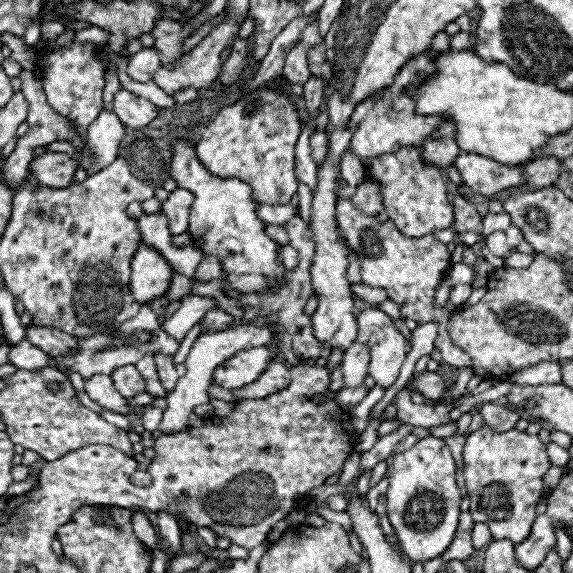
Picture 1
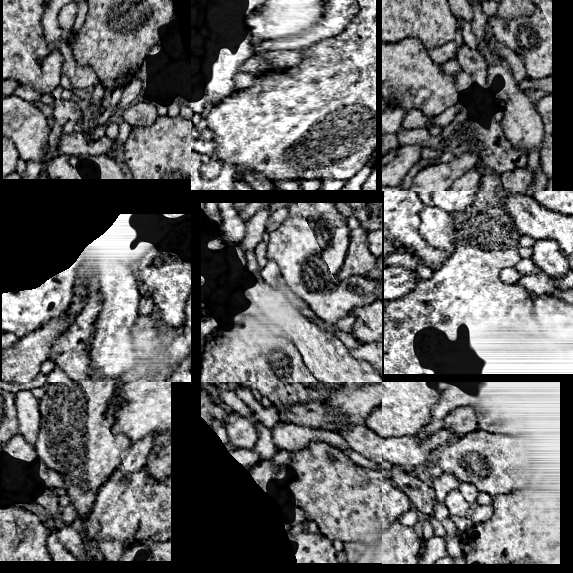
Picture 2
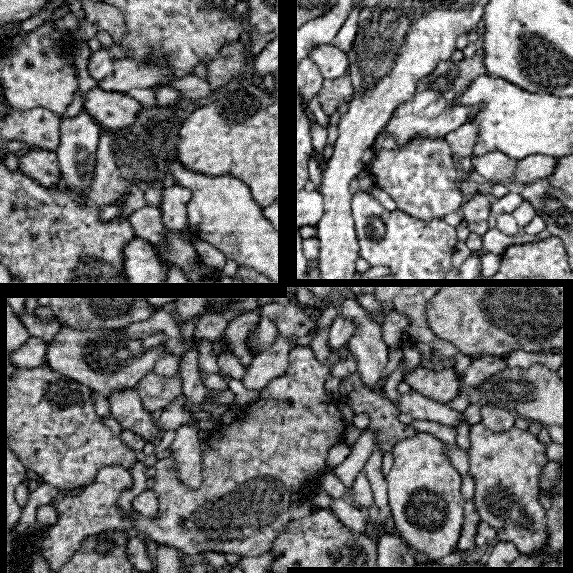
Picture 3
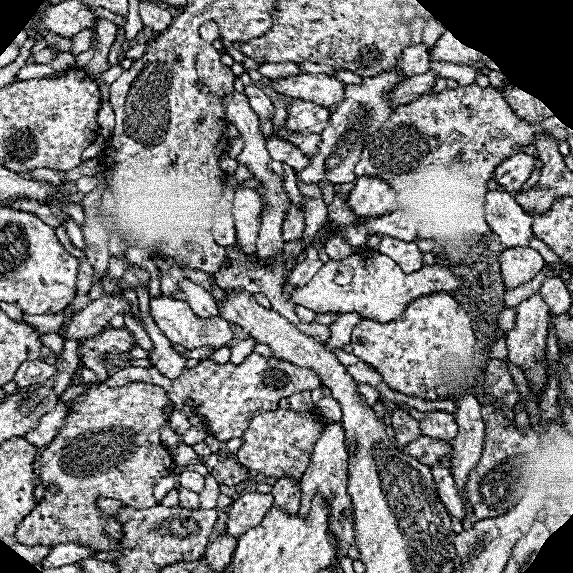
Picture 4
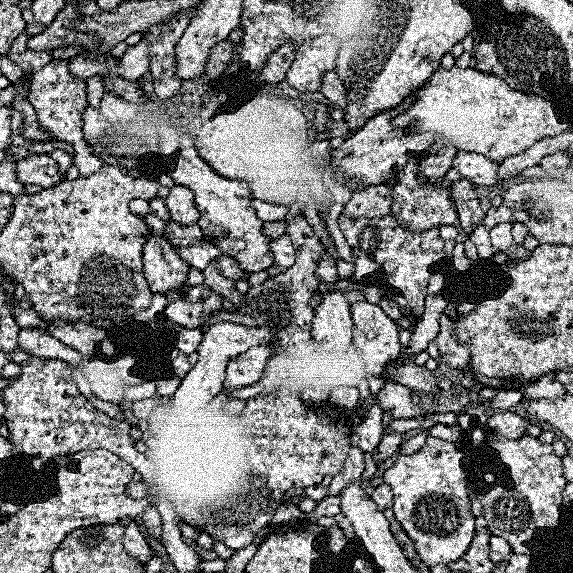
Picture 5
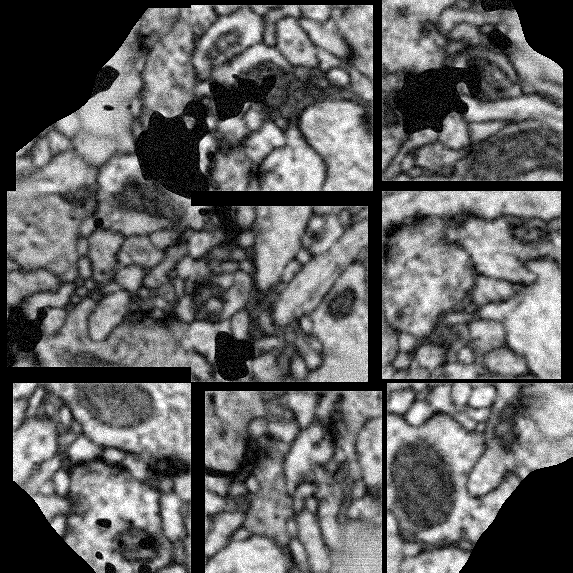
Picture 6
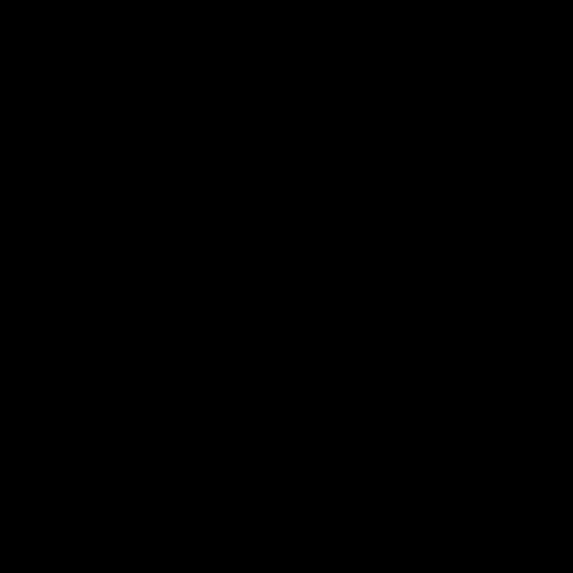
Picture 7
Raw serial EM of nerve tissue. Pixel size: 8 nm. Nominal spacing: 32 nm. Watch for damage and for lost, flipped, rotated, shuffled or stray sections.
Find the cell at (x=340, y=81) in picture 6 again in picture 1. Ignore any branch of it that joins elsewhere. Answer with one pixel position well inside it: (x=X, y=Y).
(x=187, y=94)

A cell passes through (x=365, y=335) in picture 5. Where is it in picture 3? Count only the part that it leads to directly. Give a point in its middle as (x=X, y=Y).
(x=366, y=345)

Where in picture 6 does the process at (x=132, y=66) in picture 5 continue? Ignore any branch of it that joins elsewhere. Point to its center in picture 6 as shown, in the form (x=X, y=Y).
(x=318, y=11)

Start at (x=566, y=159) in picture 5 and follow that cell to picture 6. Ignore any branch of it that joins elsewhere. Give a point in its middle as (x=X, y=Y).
(x=505, y=362)

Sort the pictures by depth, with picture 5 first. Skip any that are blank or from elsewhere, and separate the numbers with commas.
5, 2, 1, 4, 3, 6

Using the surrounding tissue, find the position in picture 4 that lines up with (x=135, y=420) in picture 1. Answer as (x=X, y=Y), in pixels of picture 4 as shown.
(x=267, y=85)

